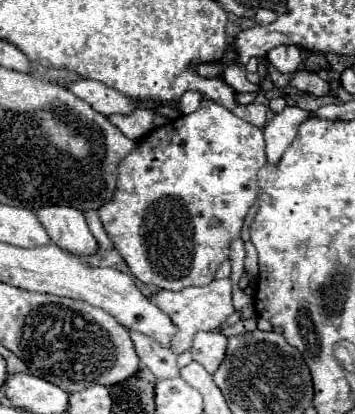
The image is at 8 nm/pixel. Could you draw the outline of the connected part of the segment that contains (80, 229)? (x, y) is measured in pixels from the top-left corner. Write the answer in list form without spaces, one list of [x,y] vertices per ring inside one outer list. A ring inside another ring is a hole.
[[[54,205],[38,209],[36,215],[58,247],[74,255],[94,255],[98,251],[98,241],[90,233],[82,211]]]

